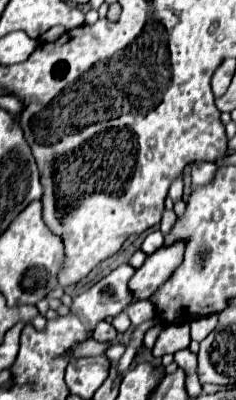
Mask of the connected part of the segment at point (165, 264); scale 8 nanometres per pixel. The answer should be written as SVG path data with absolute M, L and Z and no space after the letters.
M175 243L171 247L161 247L153 255L149 255L141 269L135 271L135 275L129 281L129 291L133 293L133 301L149 299L161 283L173 273L173 269L181 263L185 243Z

